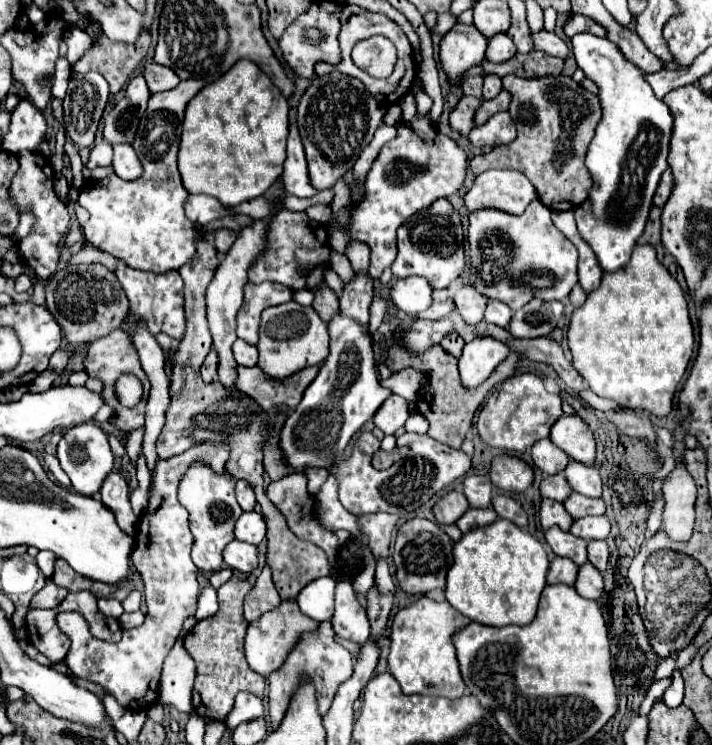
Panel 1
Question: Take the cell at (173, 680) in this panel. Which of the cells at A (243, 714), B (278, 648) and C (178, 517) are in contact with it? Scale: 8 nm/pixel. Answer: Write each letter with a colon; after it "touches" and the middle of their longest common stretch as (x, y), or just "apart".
A: apart
B: apart
C: touches (162, 669)

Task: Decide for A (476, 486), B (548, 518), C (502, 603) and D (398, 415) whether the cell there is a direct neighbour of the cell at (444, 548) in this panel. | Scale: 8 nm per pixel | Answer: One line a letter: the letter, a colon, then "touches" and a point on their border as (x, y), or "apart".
A: apart
B: apart
C: touches (451, 563)
D: apart

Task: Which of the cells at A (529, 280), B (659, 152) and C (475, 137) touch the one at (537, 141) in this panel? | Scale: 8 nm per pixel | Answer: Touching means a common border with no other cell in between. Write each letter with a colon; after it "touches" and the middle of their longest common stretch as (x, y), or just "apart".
A: touches (543, 204)
B: touches (586, 153)
C: touches (516, 130)

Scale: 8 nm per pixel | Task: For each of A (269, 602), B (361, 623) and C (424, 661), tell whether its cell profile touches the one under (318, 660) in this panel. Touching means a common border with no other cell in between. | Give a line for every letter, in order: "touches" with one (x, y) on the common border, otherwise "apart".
A: apart
B: touches (332, 627)
C: apart

